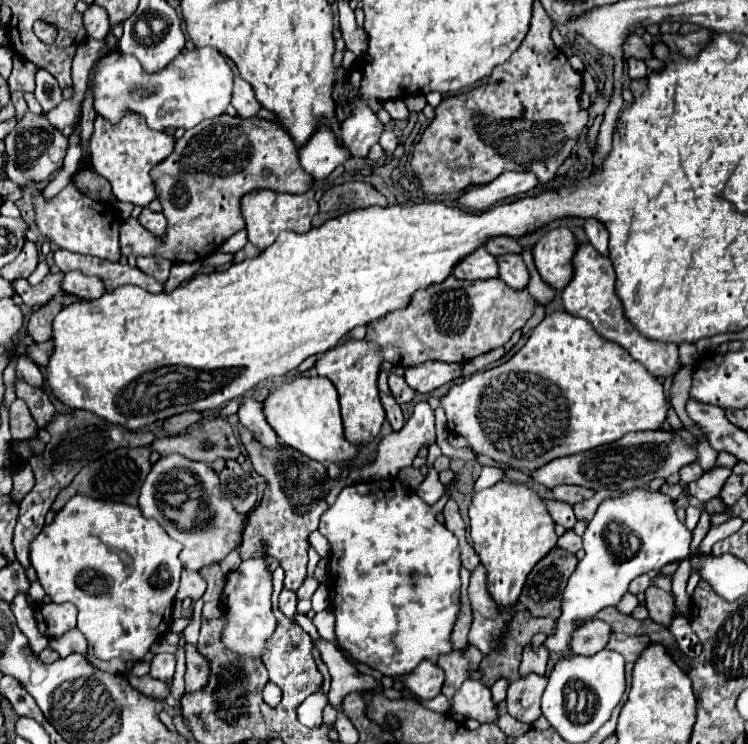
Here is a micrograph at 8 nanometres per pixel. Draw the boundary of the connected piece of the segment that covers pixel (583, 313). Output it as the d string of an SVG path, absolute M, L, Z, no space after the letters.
M578 243L572 263L574 263L574 277L570 279L568 287L562 289L564 309L568 313L576 315L576 317L588 319L602 337L622 345L654 377L658 377L658 379L672 379L674 381L674 375L680 369L678 347L676 345L660 345L656 341L648 341L646 337L636 333L636 329L626 321L624 311L622 311L622 303L620 303L620 299L614 293L616 275L614 275L614 269L612 269L612 261L608 257L596 253L596 249L592 249L592 243Z

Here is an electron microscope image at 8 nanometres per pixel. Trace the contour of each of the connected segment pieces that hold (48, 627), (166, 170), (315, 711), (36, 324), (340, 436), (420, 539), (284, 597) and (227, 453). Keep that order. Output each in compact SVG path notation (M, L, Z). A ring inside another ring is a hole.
M42 603L38 609L38 629L48 639L58 639L76 629L76 607L72 603Z
M220 115L188 129L176 141L174 151L160 165L152 167L152 181L168 219L166 235L154 237L138 220L130 217L120 229L120 249L124 257L164 257L172 263L202 261L236 231L244 229L240 199L254 189L272 189L284 193L304 193L314 179L308 177L296 155L296 143L278 123L252 117L240 119ZM248 143L248 153L246 151Z
M318 689L316 693L312 693L300 707L298 707L298 719L304 725L310 727L318 727L322 723L322 709L326 707L328 697L324 693L324 689Z
M58 293L56 297L52 297L50 301L48 301L48 305L44 305L44 307L40 307L38 311L34 311L32 313L32 317L30 317L30 321L28 321L28 335L34 339L34 343L44 343L44 341L48 341L50 339L50 335L52 335L52 321L54 321L54 317L66 307L66 305L70 305L70 303L76 303L78 299L74 297L74 295L62 295L62 293Z
M298 375L292 381L274 385L268 391L262 403L262 409L270 427L276 431L278 439L284 445L304 453L310 459L316 459L322 463L324 461L340 463L340 461L356 457L358 453L358 447L348 443L344 437L338 395L332 381L328 381L328 377Z
M380 479L380 481L358 481L354 485L348 485L340 491L336 503L322 513L318 531L328 539L330 543L330 569L328 569L328 589L330 589L330 607L336 615L336 637L338 643L358 661L370 665L372 669L384 673L384 675L406 675L410 673L422 659L430 659L436 663L440 653L448 653L452 649L450 643L450 631L456 621L456 615L460 611L460 553L458 553L458 539L452 531L448 531L442 523L436 521L436 515L442 512L448 493L445 493L434 505L426 505L416 491L406 489L398 479Z
M282 589L280 593L280 611L286 615L286 617L294 617L296 615L296 593L294 591L288 591L288 589Z
M224 417L200 421L178 435L158 437L152 447L160 455L180 453L192 461L208 465L216 459L236 459L240 455L240 443Z

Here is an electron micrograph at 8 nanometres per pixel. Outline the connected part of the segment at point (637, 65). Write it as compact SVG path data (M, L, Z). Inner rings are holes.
M628 59L628 75L630 79L640 79L640 77L646 77L648 75L648 69L646 69L646 63L640 61L640 59Z

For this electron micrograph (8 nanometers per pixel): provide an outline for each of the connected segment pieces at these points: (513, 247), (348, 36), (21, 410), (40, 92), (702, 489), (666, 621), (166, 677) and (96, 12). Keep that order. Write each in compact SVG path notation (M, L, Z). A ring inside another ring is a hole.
M494 237L484 243L488 247L488 253L492 255L504 255L504 253L520 253L522 247L512 237Z
M348 1L338 3L338 19L340 19L340 31L342 31L342 37L344 37L346 49L350 49L358 57L364 55L366 45L368 45L368 37L366 37L366 31L356 25L354 11L350 9Z
M16 399L10 407L10 431L12 439L32 439L36 437L38 425L30 415L30 409L24 405L24 401Z
M40 69L36 73L36 91L34 91L38 103L42 105L42 111L52 111L54 107L58 107L62 103L62 89L60 85L56 85L56 79L52 77L52 73Z
M716 465L716 469L712 469L712 473L704 473L698 481L691 482L687 489L700 502L706 502L719 496L722 485L726 483L728 477L730 477L730 469L724 469L724 467Z
M650 585L646 589L646 607L656 623L662 623L666 627L670 625L672 611L674 611L674 597L670 593L658 589L656 585Z
M158 653L152 659L152 669L150 669L150 677L160 679L160 681L170 681L174 677L176 671L176 655L172 653Z
M92 3L86 11L84 11L84 27L88 37L92 39L104 39L110 31L110 23L108 23L108 13L104 13L104 9L100 9L100 5Z

